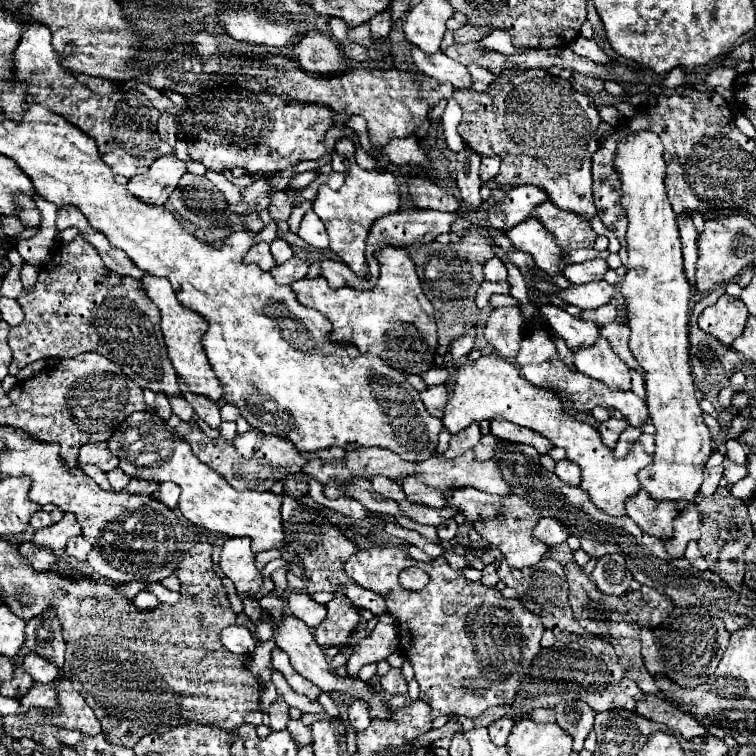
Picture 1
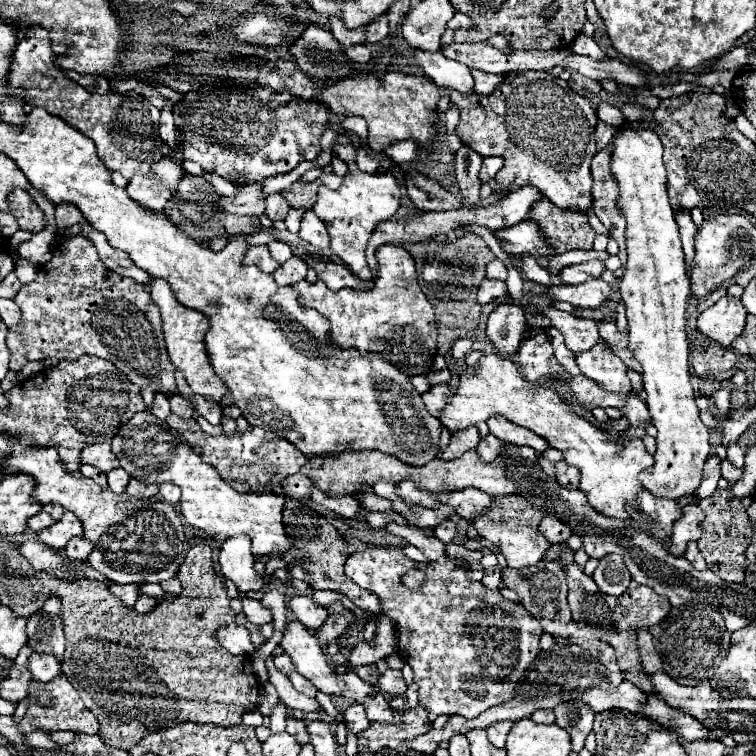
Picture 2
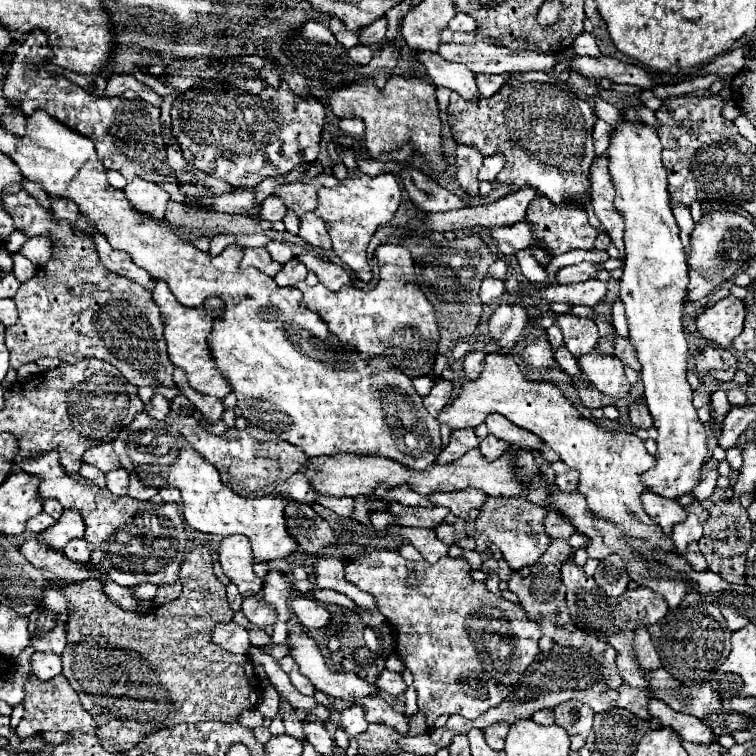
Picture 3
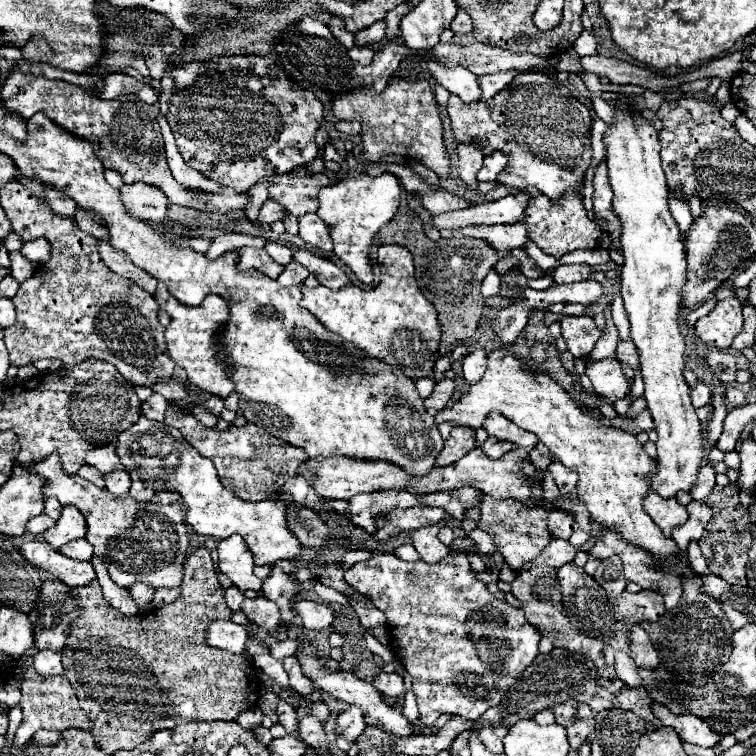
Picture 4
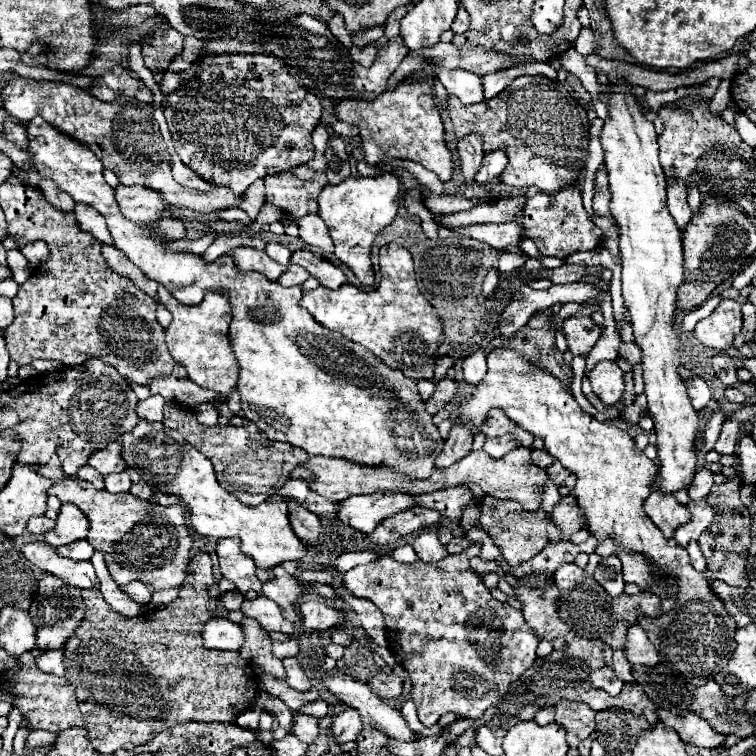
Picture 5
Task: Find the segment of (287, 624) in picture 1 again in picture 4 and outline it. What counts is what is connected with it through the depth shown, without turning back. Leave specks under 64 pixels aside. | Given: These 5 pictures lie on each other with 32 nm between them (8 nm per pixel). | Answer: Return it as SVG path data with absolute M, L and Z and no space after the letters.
M304 644L304 648L300 646L300 652L296 654L300 666L302 666L302 672L314 682L316 688L324 690L324 692L330 692L334 698L342 700L342 702L348 702L348 704L354 704L358 706L362 712L364 712L364 722L370 724L370 726L378 726L378 728L384 728L388 734L396 736L396 738L406 738L406 736L412 736L412 728L408 724L408 720L398 712L394 710L390 704L386 704L386 700L382 698L382 694L370 684L370 682L364 682L364 680L358 680L352 672L342 672L342 670L336 670L336 672L330 672L324 668L324 658L320 658L318 650L310 644Z

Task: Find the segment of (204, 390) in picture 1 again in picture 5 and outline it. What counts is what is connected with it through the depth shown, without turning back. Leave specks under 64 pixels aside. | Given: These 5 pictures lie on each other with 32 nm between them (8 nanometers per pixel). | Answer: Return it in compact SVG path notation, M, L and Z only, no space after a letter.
M158 286L158 298L172 312L174 320L166 328L166 344L172 358L186 366L188 378L202 388L214 392L230 392L238 382L238 364L228 340L228 328L232 320L230 302L224 294L206 294L198 306L180 304L164 286Z

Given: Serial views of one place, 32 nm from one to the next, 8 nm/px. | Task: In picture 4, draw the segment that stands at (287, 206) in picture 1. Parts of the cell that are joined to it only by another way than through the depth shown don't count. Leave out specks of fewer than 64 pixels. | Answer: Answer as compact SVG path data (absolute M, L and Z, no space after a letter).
M266 200L264 206L262 206L262 210L260 210L260 216L258 216L256 224L258 226L262 226L262 224L272 224L272 222L276 222L276 220L282 220L284 216L286 216L286 210L284 210L278 202Z

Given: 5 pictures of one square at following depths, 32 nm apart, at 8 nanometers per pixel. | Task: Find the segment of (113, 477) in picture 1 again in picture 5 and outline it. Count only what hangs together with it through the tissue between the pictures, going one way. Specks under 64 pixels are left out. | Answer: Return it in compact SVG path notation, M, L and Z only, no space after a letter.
M126 472L108 474L108 476L104 476L104 482L106 482L106 490L112 494L120 494L120 492L130 490L130 476Z

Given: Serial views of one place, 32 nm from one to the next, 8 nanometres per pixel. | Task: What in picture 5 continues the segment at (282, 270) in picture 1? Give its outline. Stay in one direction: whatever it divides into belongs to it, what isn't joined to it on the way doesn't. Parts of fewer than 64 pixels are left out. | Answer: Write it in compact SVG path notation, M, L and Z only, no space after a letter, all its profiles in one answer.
M290 264L288 266L288 272L280 276L280 284L282 286L302 286L306 280L308 280L308 272L302 268L302 266L296 266L296 264Z

